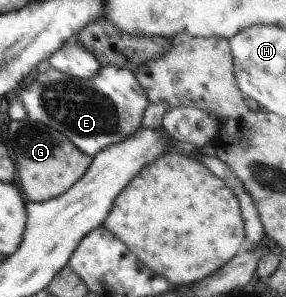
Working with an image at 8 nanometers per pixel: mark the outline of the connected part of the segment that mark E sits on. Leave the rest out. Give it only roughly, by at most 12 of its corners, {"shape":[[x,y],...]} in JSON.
{"shape":[[50,67],[16,94],[92,157],[151,104],[129,69],[80,79]]}

